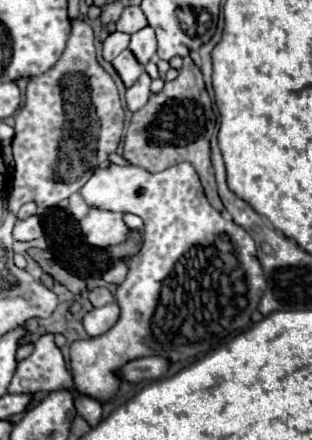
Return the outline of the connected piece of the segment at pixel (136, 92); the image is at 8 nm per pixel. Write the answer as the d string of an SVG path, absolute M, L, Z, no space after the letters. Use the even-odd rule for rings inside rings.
M144 71L138 77L138 81L126 91L126 103L128 103L130 111L136 111L136 109L140 109L140 107L146 105L148 97L150 97L150 81L152 81L150 75Z

